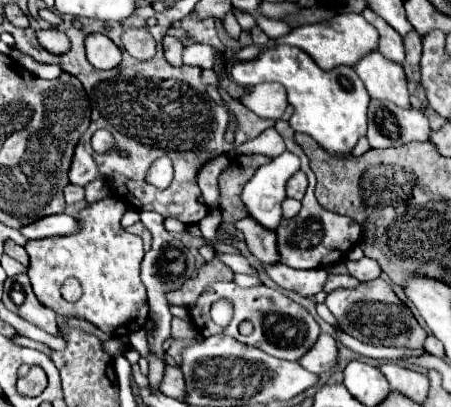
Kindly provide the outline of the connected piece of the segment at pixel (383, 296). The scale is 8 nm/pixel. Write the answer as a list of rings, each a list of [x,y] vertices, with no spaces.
[[[373,279],[367,283],[361,283],[357,289],[335,289],[327,295],[325,305],[335,315],[339,327],[371,345],[385,345],[385,347],[407,347],[407,349],[423,349],[425,343],[425,329],[417,323],[411,309],[405,307],[405,303],[395,295],[389,283],[383,279]]]

